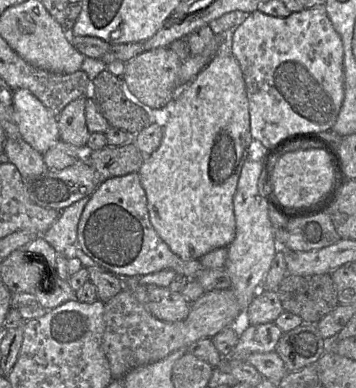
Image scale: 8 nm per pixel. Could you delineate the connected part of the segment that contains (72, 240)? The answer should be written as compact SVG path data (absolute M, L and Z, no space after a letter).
M84 197L62 210L57 220L41 235L56 253L68 254L77 246L78 223L88 201L89 197Z

